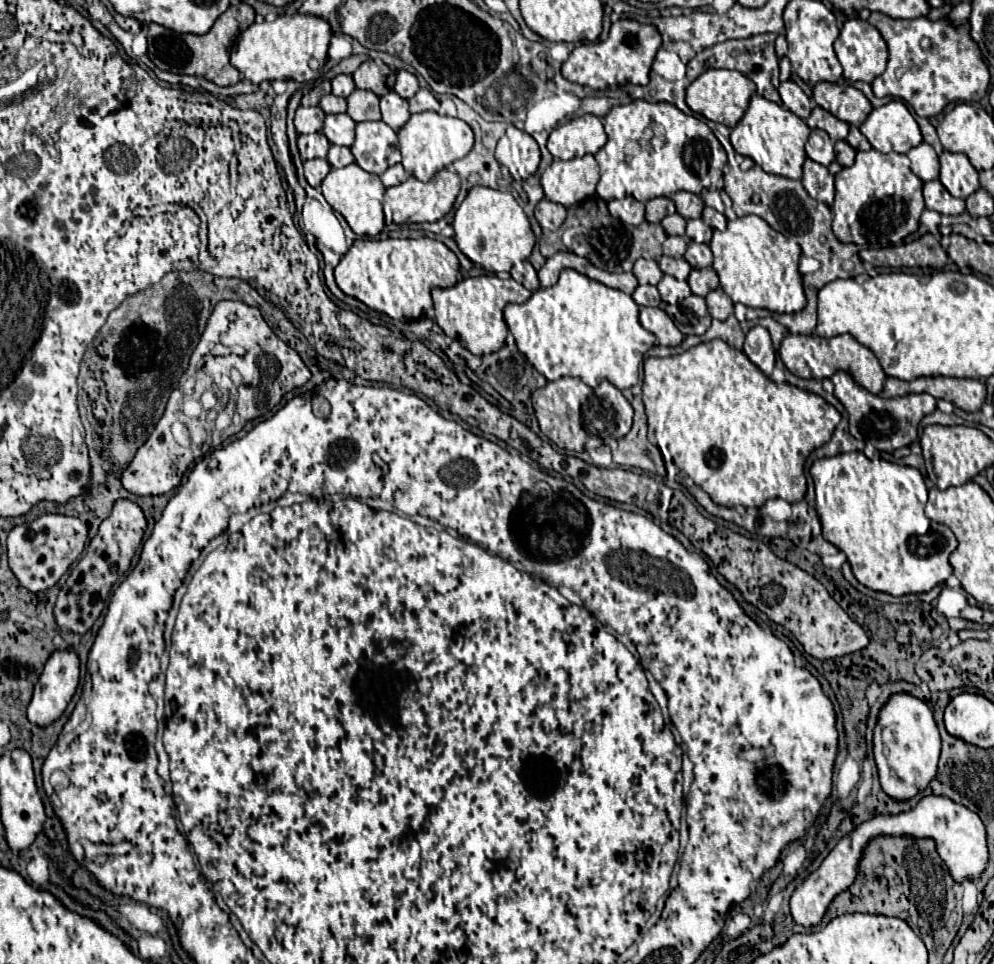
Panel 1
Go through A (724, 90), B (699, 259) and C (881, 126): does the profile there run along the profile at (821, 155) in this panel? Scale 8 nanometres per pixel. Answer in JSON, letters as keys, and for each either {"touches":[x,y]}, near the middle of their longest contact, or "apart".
{"A":"apart","B":"apart","C":"apart"}

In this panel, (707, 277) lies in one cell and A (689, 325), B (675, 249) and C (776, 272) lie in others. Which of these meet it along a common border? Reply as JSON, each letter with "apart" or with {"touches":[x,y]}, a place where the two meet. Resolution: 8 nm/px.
{"A":{"touches":[698,295]},"B":"apart","C":{"touches":[716,274]}}

